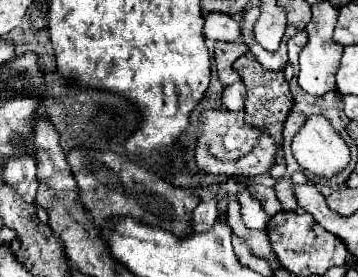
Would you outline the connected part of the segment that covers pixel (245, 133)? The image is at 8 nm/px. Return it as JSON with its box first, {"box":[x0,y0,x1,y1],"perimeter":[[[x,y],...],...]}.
{"box":[195,109,277,177],"perimeter":[[[207,109],[199,117],[203,129],[195,143],[195,161],[201,173],[227,175],[227,177],[253,177],[273,169],[277,157],[277,145],[265,131],[255,131],[243,121],[243,111]]]}

